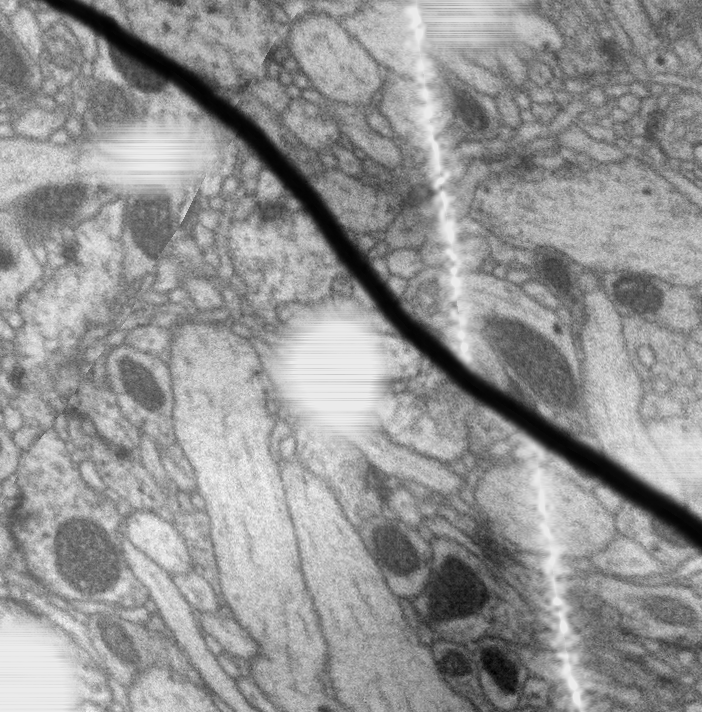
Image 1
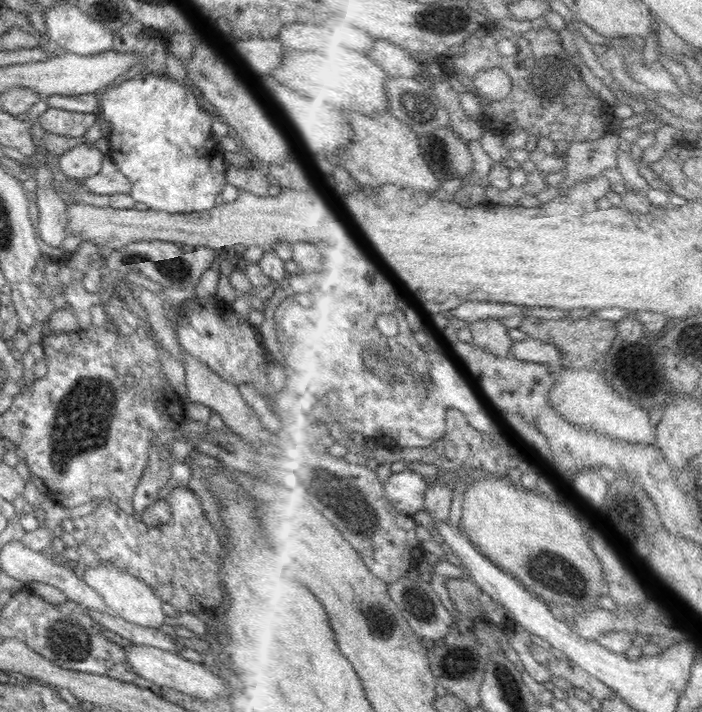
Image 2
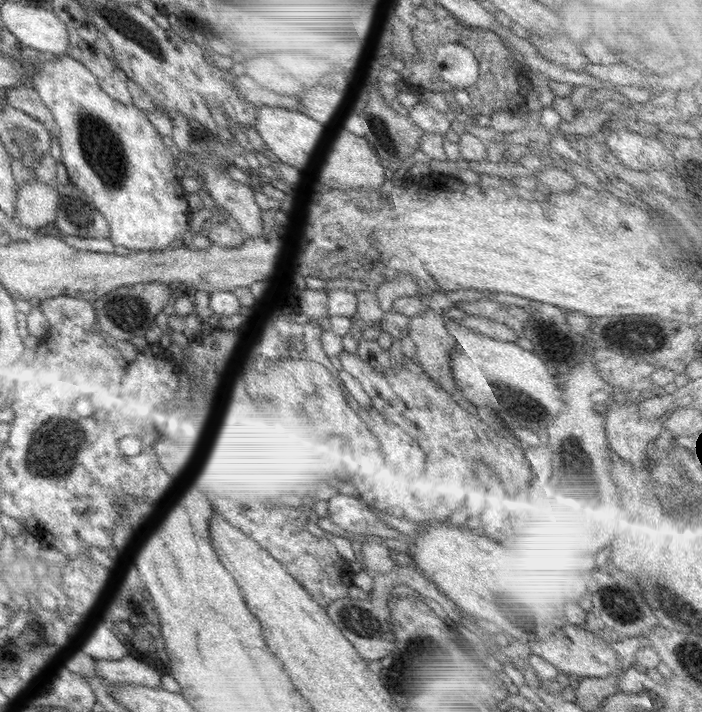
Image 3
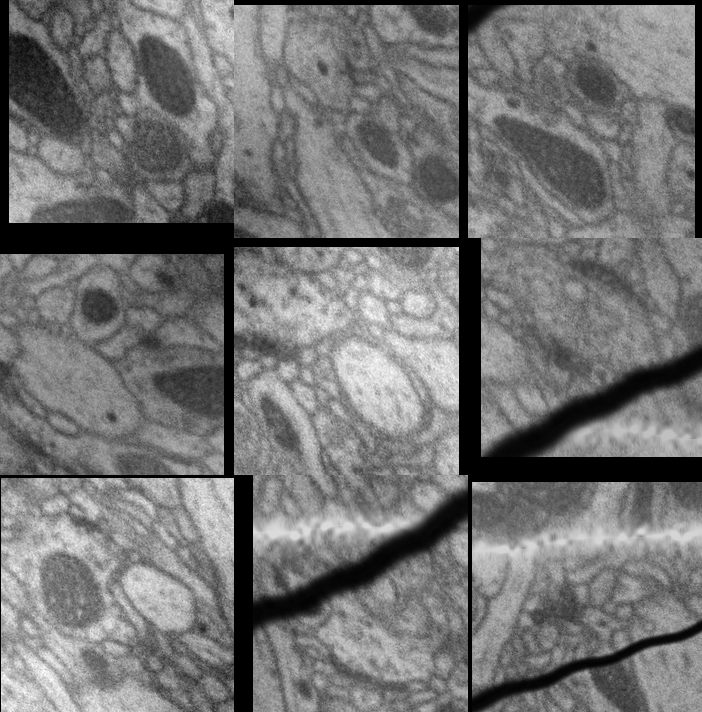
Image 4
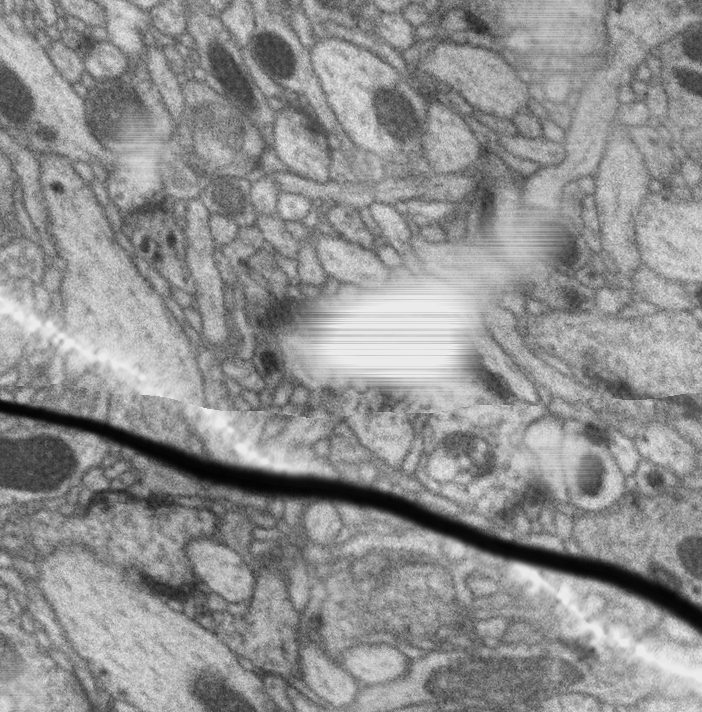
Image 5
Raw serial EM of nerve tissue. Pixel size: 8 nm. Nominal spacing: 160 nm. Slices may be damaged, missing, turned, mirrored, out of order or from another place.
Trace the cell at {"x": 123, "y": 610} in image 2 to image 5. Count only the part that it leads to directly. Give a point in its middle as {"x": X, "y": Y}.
{"x": 218, "y": 569}

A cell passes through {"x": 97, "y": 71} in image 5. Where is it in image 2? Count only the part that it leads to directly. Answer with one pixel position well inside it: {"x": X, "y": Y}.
{"x": 83, "y": 104}

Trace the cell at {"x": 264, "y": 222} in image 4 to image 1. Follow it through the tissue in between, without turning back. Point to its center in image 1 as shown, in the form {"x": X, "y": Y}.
{"x": 231, "y": 638}

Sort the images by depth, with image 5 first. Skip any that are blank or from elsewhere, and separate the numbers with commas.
5, 4, 1, 3, 2

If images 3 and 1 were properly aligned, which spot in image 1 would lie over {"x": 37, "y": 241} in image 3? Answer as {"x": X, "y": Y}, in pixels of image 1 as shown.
{"x": 58, "y": 139}

